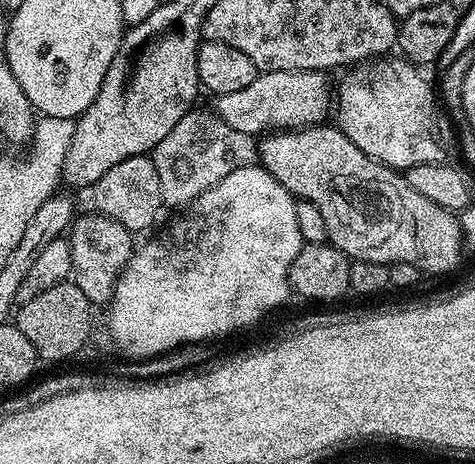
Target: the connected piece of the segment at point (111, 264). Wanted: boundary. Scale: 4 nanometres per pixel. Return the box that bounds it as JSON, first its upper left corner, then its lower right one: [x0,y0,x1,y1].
[69,212,133,306]

